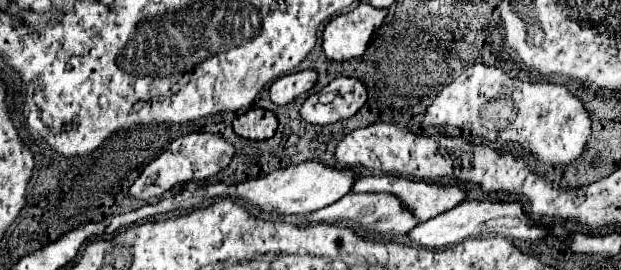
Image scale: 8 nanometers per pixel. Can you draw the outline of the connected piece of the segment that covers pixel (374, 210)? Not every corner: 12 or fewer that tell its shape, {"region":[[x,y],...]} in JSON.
{"region":[[348,193],[306,215],[308,223],[354,223],[376,237],[418,221],[388,193]]}

